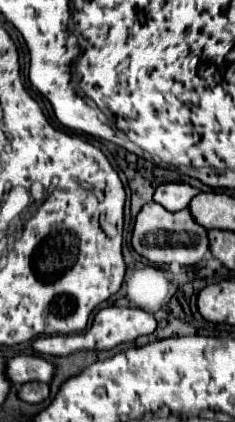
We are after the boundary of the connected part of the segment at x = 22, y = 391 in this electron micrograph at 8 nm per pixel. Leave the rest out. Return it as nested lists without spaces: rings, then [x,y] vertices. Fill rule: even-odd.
[[[26,383],[18,387],[18,397],[26,403],[40,403],[48,397],[48,385],[46,383]]]

